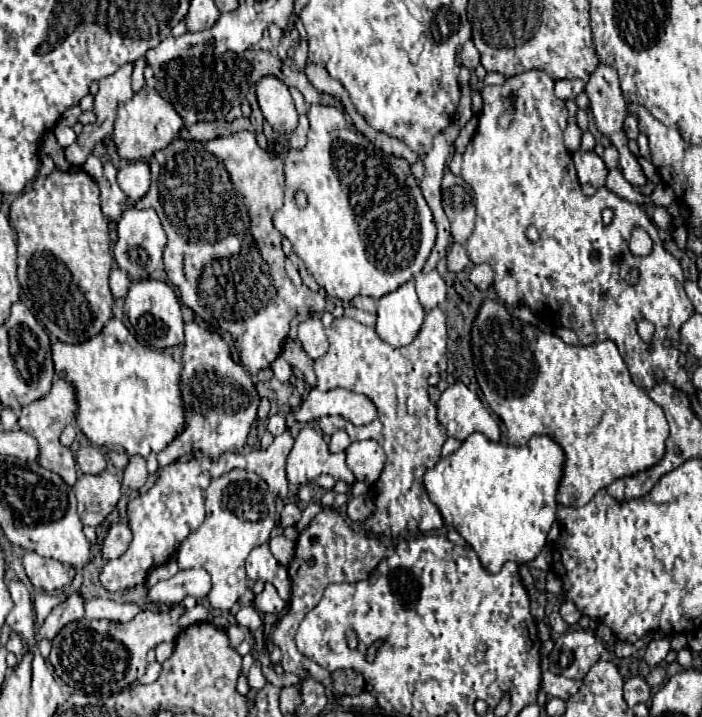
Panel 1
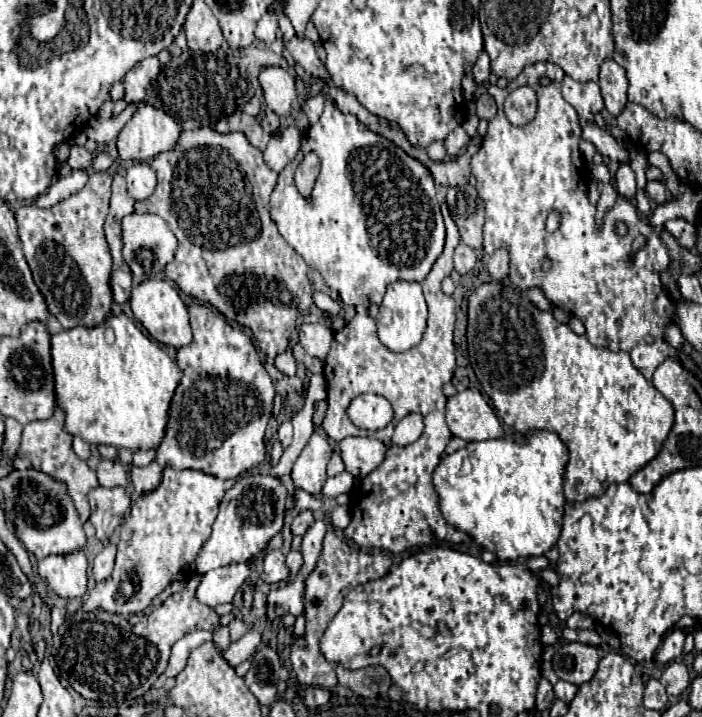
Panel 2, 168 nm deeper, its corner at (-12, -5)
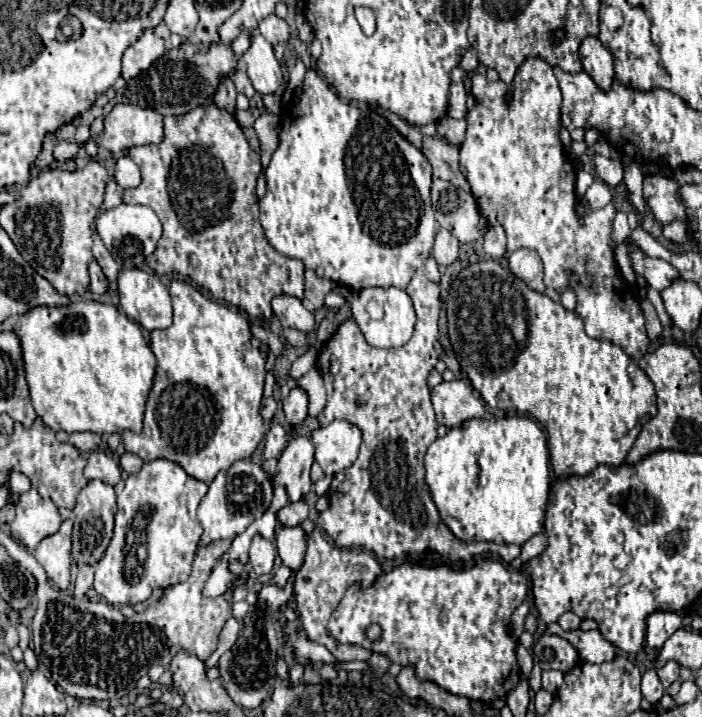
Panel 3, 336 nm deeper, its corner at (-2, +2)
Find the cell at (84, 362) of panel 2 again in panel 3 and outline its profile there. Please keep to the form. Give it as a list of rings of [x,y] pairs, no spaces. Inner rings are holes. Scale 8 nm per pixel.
[[[72,300],[54,308],[36,306],[18,316],[14,332],[22,344],[32,406],[46,426],[68,434],[142,430],[156,358],[140,326],[124,312],[94,300]]]

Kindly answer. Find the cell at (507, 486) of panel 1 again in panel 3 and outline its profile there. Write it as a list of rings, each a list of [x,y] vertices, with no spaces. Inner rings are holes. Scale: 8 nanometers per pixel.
[[[528,416],[512,418],[478,418],[450,428],[442,438],[436,438],[426,452],[426,482],[440,512],[456,538],[464,542],[496,542],[522,546],[542,530],[546,502],[550,490],[546,434],[538,422]]]

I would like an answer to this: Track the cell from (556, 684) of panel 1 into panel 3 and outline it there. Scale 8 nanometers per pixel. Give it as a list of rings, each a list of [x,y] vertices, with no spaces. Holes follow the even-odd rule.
[[[546,670],[542,672],[542,688],[550,694],[556,694],[556,690],[562,686],[564,682],[564,674],[558,670]]]

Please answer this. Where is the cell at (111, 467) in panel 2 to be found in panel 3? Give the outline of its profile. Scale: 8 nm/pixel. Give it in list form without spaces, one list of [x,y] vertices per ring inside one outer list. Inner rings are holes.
[[[94,450],[88,456],[88,464],[84,468],[84,476],[88,480],[102,480],[102,482],[114,486],[114,484],[120,482],[122,470],[120,470],[120,466],[116,464],[116,460],[112,456],[108,456],[106,452]]]

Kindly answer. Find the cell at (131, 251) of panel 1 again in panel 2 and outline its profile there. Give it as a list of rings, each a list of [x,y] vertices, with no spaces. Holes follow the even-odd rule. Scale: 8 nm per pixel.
[[[150,213],[126,215],[122,219],[122,239],[124,239],[124,251],[122,251],[124,261],[128,263],[136,283],[142,283],[144,279],[160,275],[164,267],[174,259],[174,253],[176,253],[176,237],[170,231],[168,223],[158,215],[150,215]]]

